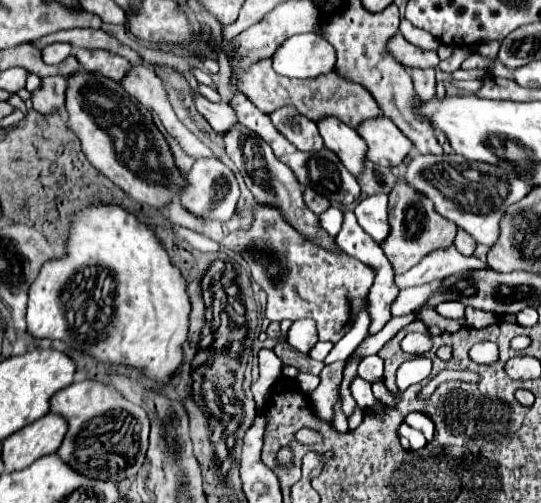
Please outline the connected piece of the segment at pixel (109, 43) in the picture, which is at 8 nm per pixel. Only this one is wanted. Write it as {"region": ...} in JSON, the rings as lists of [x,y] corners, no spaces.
{"region":[[[70,29],[70,31],[60,31],[60,33],[52,33],[52,35],[46,35],[42,39],[36,39],[32,41],[32,45],[36,49],[44,49],[46,45],[52,45],[52,43],[68,43],[76,49],[106,49],[106,51],[112,51],[112,53],[118,54],[130,61],[132,65],[140,65],[140,57],[137,53],[122,45],[119,40],[104,31],[90,31],[90,29]]]}

